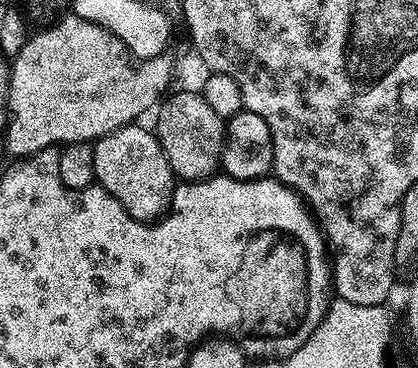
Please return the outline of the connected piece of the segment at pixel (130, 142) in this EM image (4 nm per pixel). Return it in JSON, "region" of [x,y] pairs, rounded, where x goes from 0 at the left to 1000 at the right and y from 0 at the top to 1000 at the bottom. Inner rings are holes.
{"region":[[[333,332],[301,337],[297,348],[282,348],[278,359],[225,383],[227,500],[280,538],[280,549],[289,549],[294,568],[321,598],[371,603],[409,563],[409,527],[419,516],[423,481],[368,356],[359,345],[340,348],[337,340]]]}

